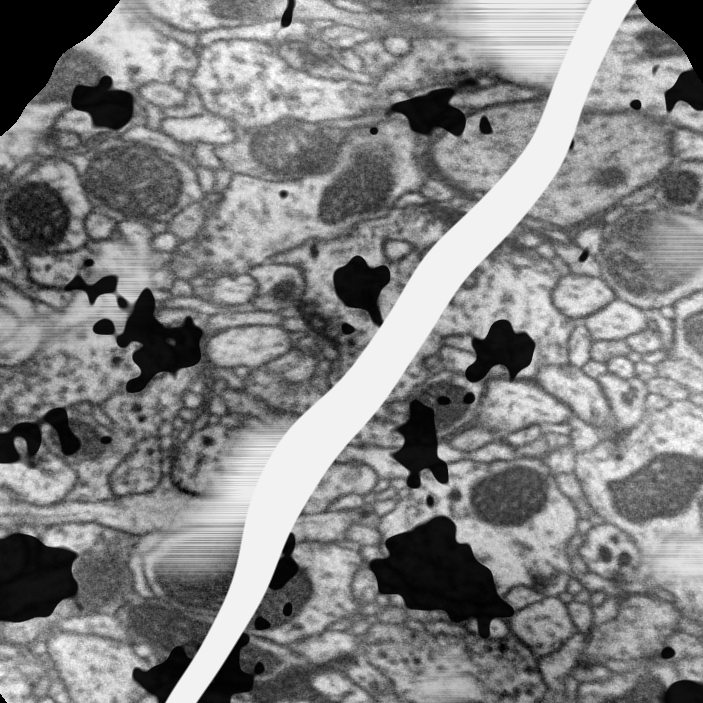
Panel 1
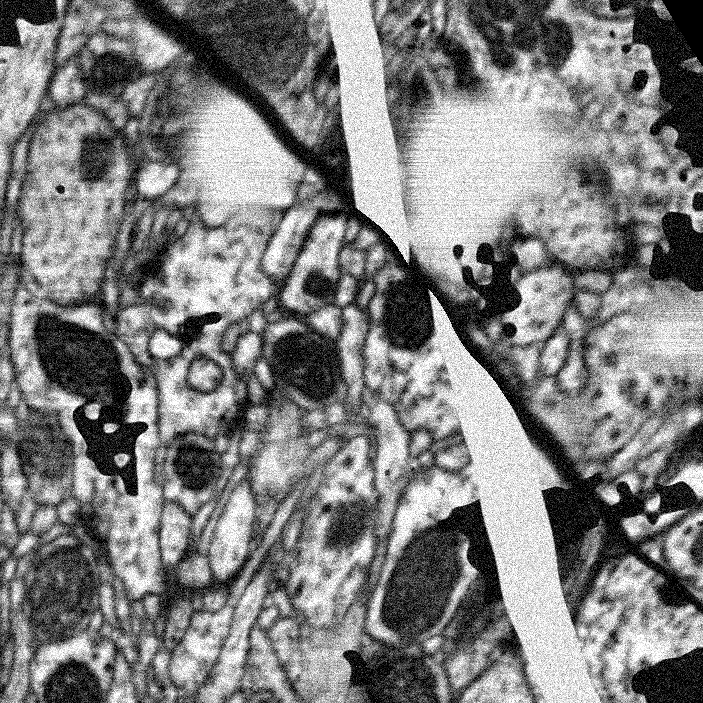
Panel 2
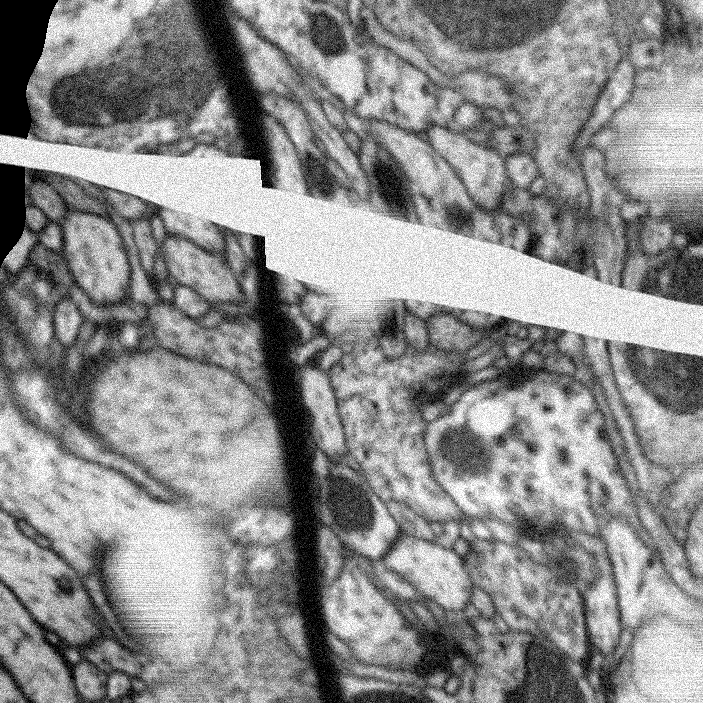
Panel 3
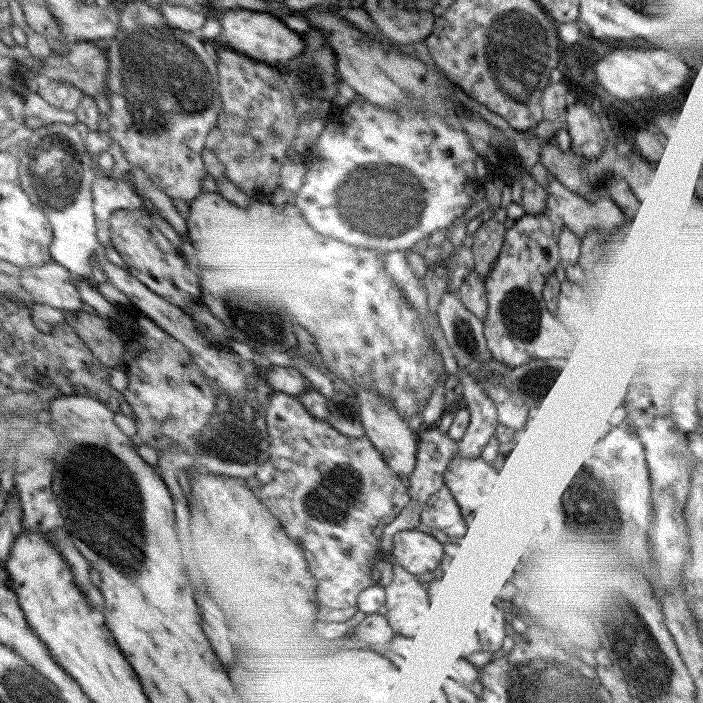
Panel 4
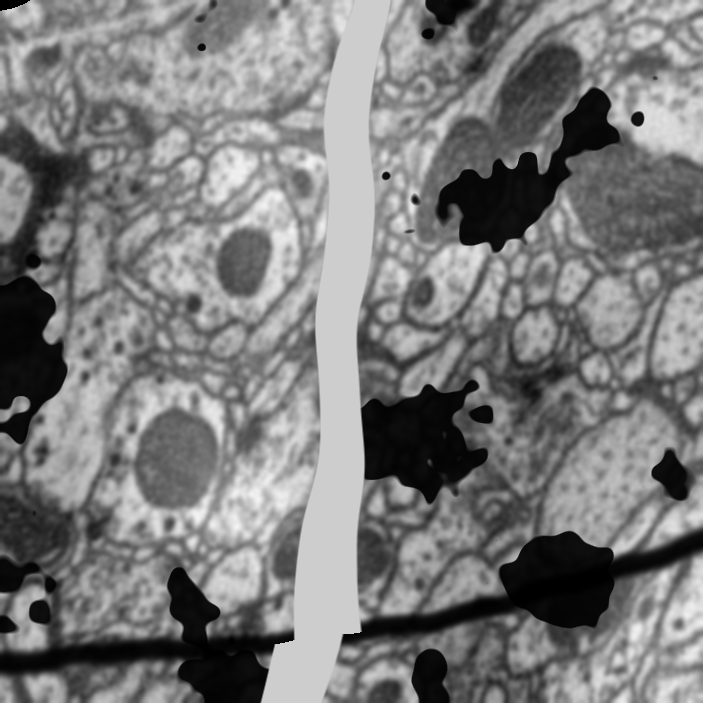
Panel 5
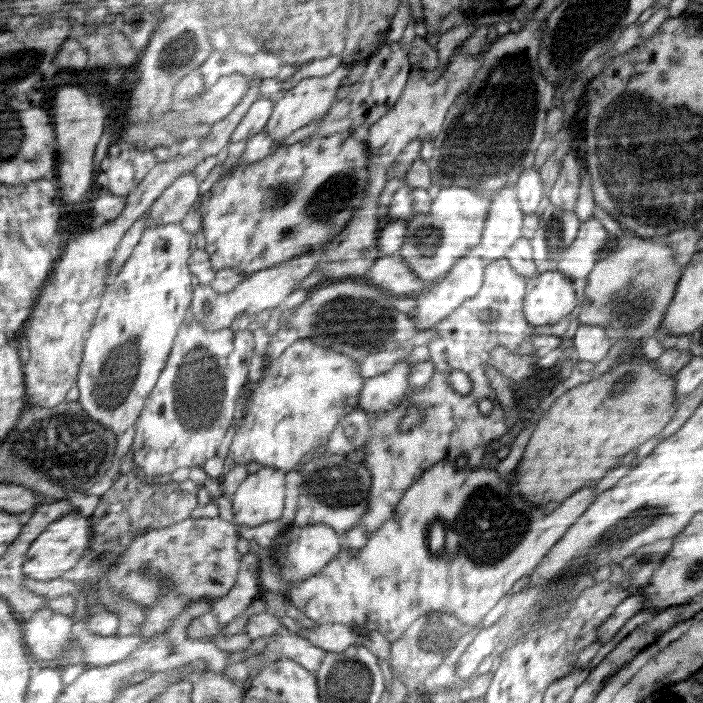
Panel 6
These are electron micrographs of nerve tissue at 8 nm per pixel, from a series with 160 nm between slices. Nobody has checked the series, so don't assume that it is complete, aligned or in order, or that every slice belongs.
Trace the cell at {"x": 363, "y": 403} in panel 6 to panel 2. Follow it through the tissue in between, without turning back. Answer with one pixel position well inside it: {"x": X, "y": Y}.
{"x": 248, "y": 349}

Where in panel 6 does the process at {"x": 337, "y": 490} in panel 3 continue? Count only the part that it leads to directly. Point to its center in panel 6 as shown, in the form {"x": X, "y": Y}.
{"x": 335, "y": 489}

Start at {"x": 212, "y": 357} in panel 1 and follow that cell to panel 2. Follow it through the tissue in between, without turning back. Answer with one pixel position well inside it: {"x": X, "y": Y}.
{"x": 228, "y": 552}

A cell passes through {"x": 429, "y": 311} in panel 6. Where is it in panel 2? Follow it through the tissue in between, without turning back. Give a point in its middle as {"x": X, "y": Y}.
{"x": 282, "y": 249}

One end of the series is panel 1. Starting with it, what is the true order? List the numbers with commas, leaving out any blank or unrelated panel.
1, 2, 6, 5, 4, 3

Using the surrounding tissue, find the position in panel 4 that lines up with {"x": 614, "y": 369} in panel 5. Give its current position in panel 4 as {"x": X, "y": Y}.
{"x": 359, "y": 617}

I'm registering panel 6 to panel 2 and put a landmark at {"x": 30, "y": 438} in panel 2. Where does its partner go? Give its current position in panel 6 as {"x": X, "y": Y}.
{"x": 458, "y": 634}

